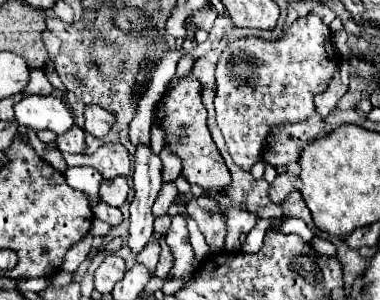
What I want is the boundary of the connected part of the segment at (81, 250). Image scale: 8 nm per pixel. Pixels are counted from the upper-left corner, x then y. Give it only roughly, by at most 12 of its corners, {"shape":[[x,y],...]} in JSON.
{"shape":[[83,237],[66,255],[62,269],[68,273],[80,267],[88,257],[91,240]]}

